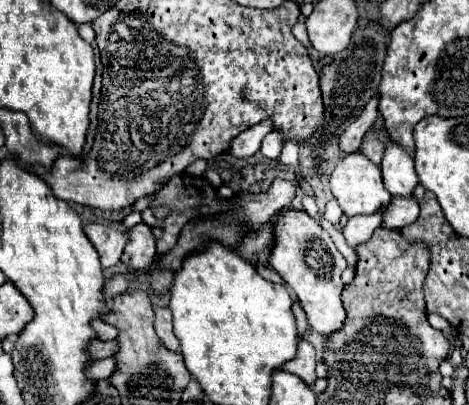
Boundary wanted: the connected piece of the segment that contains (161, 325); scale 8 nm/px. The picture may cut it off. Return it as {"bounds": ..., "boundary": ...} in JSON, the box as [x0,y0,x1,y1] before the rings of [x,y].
{"bounds":[154,309,180,351],"boundary":[[[156,309],[154,329],[156,329],[156,335],[162,339],[162,343],[170,351],[180,351],[180,341],[176,339],[176,335],[172,331],[172,313],[170,313],[170,309]]]}

